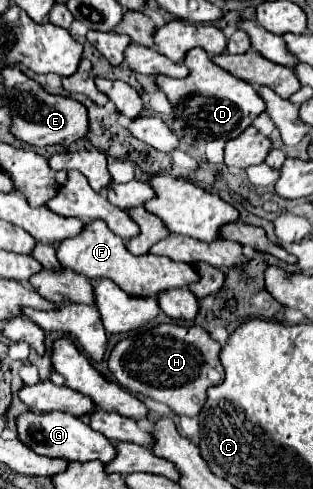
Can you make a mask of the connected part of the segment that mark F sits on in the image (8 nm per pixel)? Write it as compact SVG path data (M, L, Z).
M91 220L89 224L85 224L85 230L79 234L79 238L69 238L61 242L61 246L57 248L57 258L63 268L83 274L91 280L109 278L125 294L139 296L139 298L147 298L147 296L157 298L165 290L185 288L199 280L197 270L189 264L179 264L165 256L153 256L153 254L145 254L145 256L129 254L125 242L117 234L113 234L109 226L101 220Z

